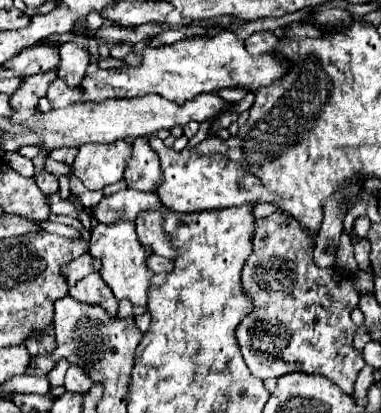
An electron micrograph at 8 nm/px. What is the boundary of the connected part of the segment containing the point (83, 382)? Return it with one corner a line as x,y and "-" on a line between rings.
74,366
74,368
68,368
68,372
66,372
64,388
66,388
68,392
86,394
86,392
92,388
92,380
86,376
86,372
84,372
82,368

